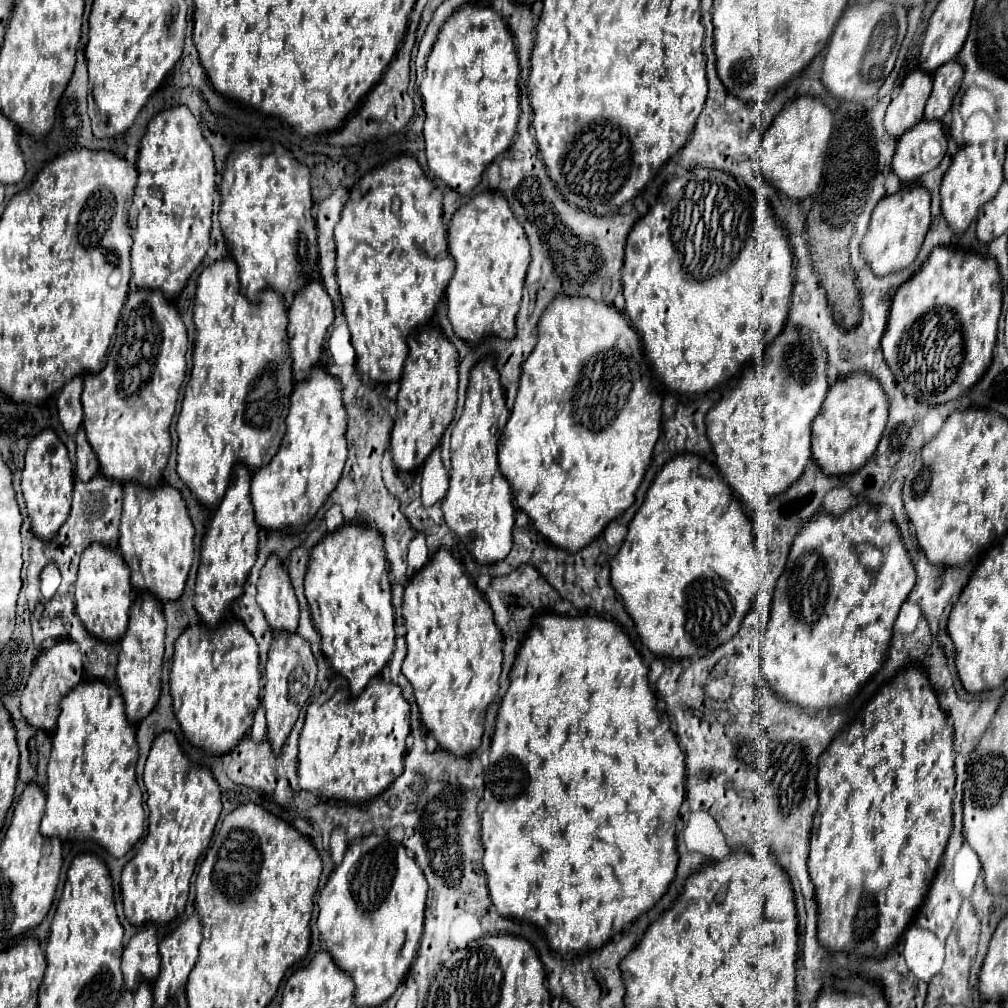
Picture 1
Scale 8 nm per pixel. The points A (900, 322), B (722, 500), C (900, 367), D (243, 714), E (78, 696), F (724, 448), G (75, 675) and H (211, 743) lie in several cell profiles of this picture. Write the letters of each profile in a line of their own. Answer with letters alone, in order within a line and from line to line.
A C
B
D H
E
F
G

